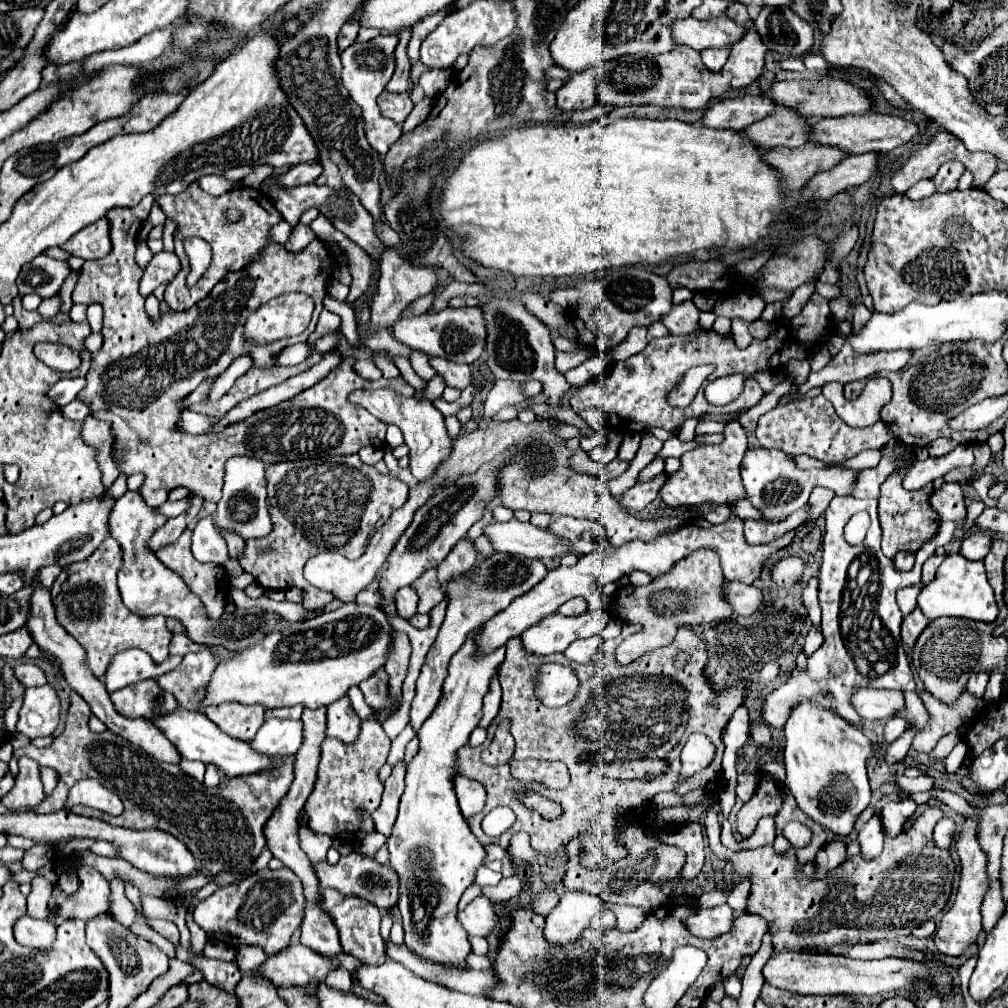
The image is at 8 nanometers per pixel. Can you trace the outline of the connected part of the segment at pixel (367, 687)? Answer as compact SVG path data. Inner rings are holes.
M384 667L361 683L361 691L365 695L365 703L375 711L387 711L389 715L393 715L401 705L401 701L393 699L389 693L389 683L387 683Z

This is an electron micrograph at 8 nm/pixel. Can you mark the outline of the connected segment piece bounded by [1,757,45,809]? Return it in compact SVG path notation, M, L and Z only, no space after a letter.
M21 757L17 783L15 783L15 787L1 799L1 803L5 807L9 807L9 809L35 807L43 797L45 797L45 793L43 793L43 783L41 783L39 765L37 765L35 761L31 761L29 757Z

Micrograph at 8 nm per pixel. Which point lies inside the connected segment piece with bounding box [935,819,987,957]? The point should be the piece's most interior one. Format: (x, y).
(958, 930)

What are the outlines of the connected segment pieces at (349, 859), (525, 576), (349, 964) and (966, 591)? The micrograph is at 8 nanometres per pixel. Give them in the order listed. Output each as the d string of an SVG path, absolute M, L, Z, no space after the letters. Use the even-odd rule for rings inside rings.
M351 853L347 857L341 857L335 865L329 865L327 861L315 863L313 871L315 871L315 875L319 875L321 887L331 887L345 895L363 897L363 899L375 903L379 909L393 909L397 903L397 885L399 885L397 873L389 865L379 865L377 861L373 861L361 853Z
M493 553L485 561L479 563L479 567L473 571L473 577L465 577L469 573L459 575L459 579L453 579L447 583L445 593L447 593L447 611L445 611L445 621L441 625L441 631L431 645L425 665L421 669L421 675L417 679L417 695L411 703L411 721L409 725L419 731L419 727L425 723L425 719L431 715L435 709L439 697L441 697L441 685L443 679L447 677L447 665L449 659L459 651L459 647L465 643L467 635L477 629L483 621L491 619L495 613L505 609L511 599L527 593L531 587L535 587L545 575L547 567L539 559L527 559L519 555L507 555L507 553Z
M295 941L283 949L281 953L269 957L259 969L253 973L265 975L275 987L289 987L289 985L307 985L307 983L323 983L331 969L345 969L349 973L359 967L359 959L347 953L335 955L335 959L323 959L323 955L315 955L309 947Z
M951 553L945 557L945 561L937 569L935 579L923 587L917 605L929 621L943 615L953 615L953 617L967 617L991 623L997 617L997 605L993 599L993 589L985 581L983 561L967 561L959 553Z

